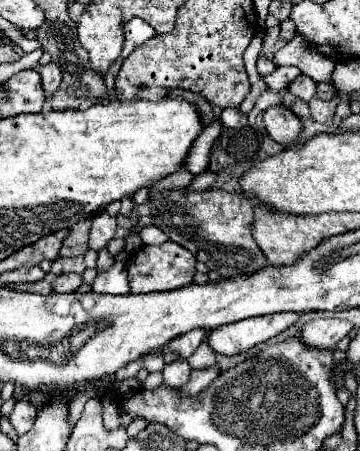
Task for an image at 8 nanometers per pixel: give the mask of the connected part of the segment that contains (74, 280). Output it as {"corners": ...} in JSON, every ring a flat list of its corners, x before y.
{"corners":[[60,274,60,276,54,280,52,288,54,288,54,292,70,294,70,292,78,290,80,284,82,284,82,276,80,276,80,274]]}

